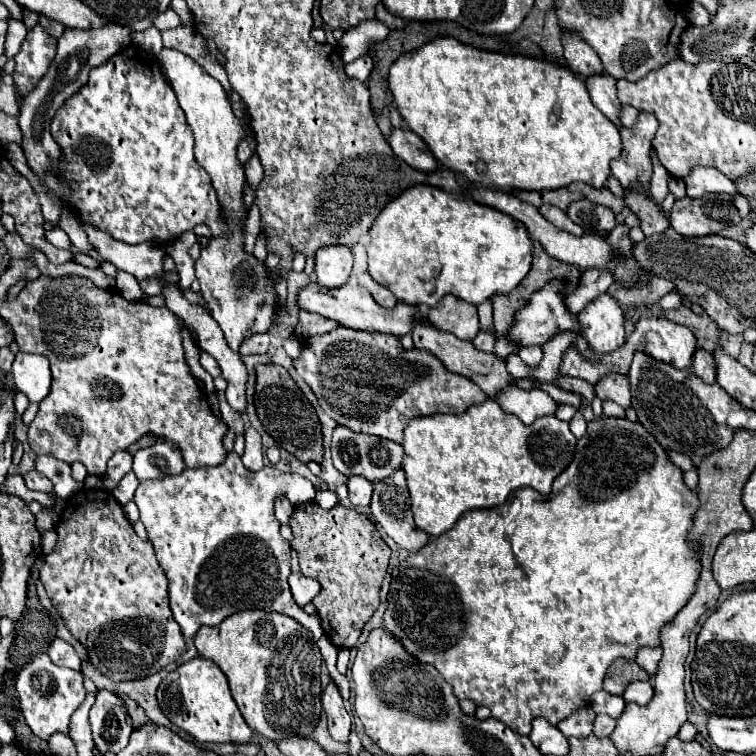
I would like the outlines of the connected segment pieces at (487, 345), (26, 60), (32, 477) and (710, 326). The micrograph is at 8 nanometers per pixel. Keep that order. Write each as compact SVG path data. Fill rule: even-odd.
M494 327L489 331L480 331L475 339L472 340L474 347L480 351L491 353L497 340L497 337L494 336L495 333Z
M35 25L27 33L21 51L15 55L17 67L13 71L13 87L19 93L19 101L33 89L33 85L37 85L45 77L45 71L49 69L55 53L57 39L51 37L41 25Z
M29 471L23 475L25 479L25 485L33 491L41 491L41 493L47 493L47 495L53 495L53 485L49 483L49 479L45 479L45 475L41 475L39 471Z
M683 305L683 307L675 309L675 311L667 311L665 317L675 321L675 323L681 323L681 325L689 327L693 331L693 335L697 337L697 345L701 349L707 349L709 353L713 353L719 347L721 329L707 315L697 315L689 307Z

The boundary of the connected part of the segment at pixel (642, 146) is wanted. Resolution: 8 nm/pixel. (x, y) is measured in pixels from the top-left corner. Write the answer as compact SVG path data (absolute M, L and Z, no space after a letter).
M639 113L639 121L633 127L621 127L623 151L621 157L611 163L611 173L619 179L623 189L643 187L649 189L653 175L651 167L651 141L657 131L657 119L651 113Z

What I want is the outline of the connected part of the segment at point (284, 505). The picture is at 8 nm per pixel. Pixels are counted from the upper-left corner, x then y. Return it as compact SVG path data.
M279 499L279 501L275 503L275 517L279 519L279 523L289 525L291 515L293 515L293 507L291 507L291 503L289 503L287 499Z

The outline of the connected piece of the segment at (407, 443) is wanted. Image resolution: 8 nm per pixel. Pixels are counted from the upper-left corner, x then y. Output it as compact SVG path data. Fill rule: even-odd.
M493 399L471 405L461 415L435 413L411 419L405 427L403 471L407 475L415 525L427 531L431 537L437 537L449 531L465 511L497 507L505 503L509 493L519 487L531 487L541 495L547 495L553 479L569 465L575 443L577 439L569 431L569 423L559 421L555 415L539 417L533 425L523 425L515 415L505 413Z

